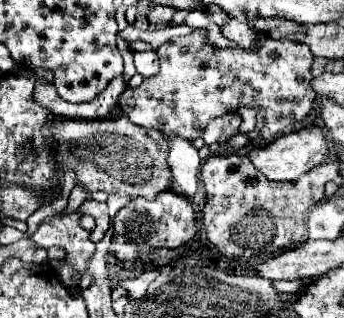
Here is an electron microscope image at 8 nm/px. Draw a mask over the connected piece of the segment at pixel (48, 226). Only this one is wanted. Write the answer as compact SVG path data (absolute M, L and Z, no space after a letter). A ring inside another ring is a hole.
M69 213L69 215L53 215L47 217L39 229L37 237L31 237L31 241L44 248L63 247L67 251L65 265L57 271L63 285L73 285L75 271L85 273L89 257L95 253L95 243L89 241L89 231L85 231L79 225L81 213Z

